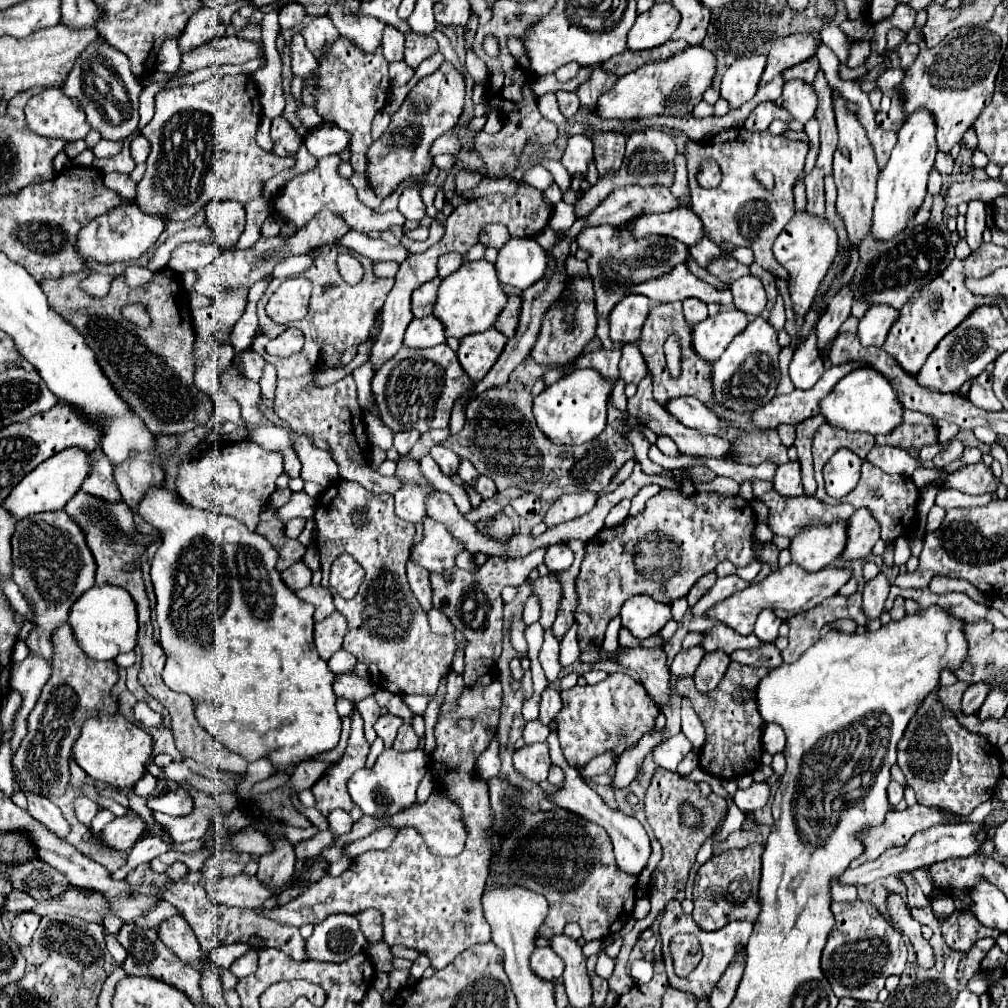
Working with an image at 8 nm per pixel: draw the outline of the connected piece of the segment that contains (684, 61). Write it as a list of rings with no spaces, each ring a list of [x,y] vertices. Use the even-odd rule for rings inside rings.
[[[700,45],[688,47],[682,53],[666,59],[644,65],[642,69],[622,75],[610,91],[602,93],[594,115],[600,119],[640,119],[652,115],[686,115],[692,113],[694,105],[702,101],[702,93],[712,85],[716,73],[714,53],[702,49]]]

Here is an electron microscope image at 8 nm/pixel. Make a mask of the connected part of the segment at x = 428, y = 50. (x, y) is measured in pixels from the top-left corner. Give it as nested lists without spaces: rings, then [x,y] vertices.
[[[408,33],[406,35],[406,49],[404,49],[404,61],[410,67],[418,67],[424,59],[432,57],[438,51],[436,39],[430,35],[420,35],[420,33]]]

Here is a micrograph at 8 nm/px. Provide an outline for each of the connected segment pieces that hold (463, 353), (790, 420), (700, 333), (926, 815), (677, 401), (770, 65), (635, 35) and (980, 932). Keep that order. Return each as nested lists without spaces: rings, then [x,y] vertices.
[[[488,329],[486,333],[474,333],[460,341],[460,365],[472,377],[474,383],[478,383],[490,371],[490,367],[500,357],[506,341],[508,337],[498,333],[496,329]]]
[[[856,363],[830,367],[812,389],[792,391],[788,395],[776,395],[768,405],[762,405],[760,409],[752,411],[754,427],[760,431],[768,431],[768,429],[778,429],[778,425],[784,423],[798,425],[804,419],[818,415],[820,399],[824,399],[832,391],[832,387],[856,367],[858,367]]]
[[[738,309],[720,311],[714,317],[708,317],[706,321],[698,323],[692,331],[692,349],[698,353],[698,357],[706,359],[708,363],[716,361],[728,343],[748,325],[746,313]]]
[[[914,805],[914,807],[908,807],[906,811],[888,811],[882,825],[862,831],[864,851],[860,857],[856,857],[850,863],[850,867],[858,867],[866,861],[874,861],[886,849],[894,845],[904,845],[914,833],[924,831],[932,825],[940,825],[942,821],[944,821],[942,813],[936,807]]]
[[[674,397],[674,401],[666,401],[666,411],[676,417],[682,425],[696,429],[700,433],[710,433],[710,435],[722,435],[724,439],[732,441],[736,437],[742,435],[740,429],[734,427],[726,427],[722,429],[722,421],[704,407],[702,401],[694,399],[694,397]]]
[[[794,33],[794,35],[786,35],[786,37],[776,39],[770,47],[766,71],[764,71],[760,83],[766,85],[776,75],[780,75],[784,69],[814,57],[818,45],[820,45],[820,41],[814,39],[810,33]]]
[[[654,3],[650,11],[638,15],[634,27],[628,33],[628,49],[644,51],[654,49],[670,41],[678,27],[678,11],[670,3]]]
[[[954,911],[952,917],[948,917],[946,921],[940,921],[940,929],[942,929],[942,937],[946,945],[962,953],[970,951],[970,947],[982,937],[998,939],[1000,935],[996,929],[988,929],[980,925],[974,913],[970,911]]]

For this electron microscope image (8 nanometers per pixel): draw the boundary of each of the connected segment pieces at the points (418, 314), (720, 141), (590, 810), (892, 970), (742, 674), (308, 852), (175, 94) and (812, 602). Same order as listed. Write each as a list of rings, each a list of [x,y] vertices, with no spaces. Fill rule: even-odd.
[[[436,277],[436,279],[424,283],[422,287],[418,287],[412,293],[412,313],[414,313],[416,319],[432,315],[432,307],[434,307],[434,301],[436,301],[438,285],[440,285],[440,279]]]
[[[726,129],[712,137],[694,141],[690,139],[684,147],[688,170],[689,188],[692,191],[692,211],[702,219],[708,237],[718,243],[730,243],[734,247],[748,247],[756,255],[756,263],[772,273],[776,279],[786,279],[786,271],[780,269],[772,255],[772,243],[786,223],[794,217],[794,181],[804,169],[808,154],[808,143],[794,141],[788,137],[776,137],[768,131]],[[702,159],[714,159],[722,169],[722,183],[716,189],[704,189],[696,181]],[[758,169],[770,171],[775,179],[774,189],[762,189],[752,173]]]
[[[551,732],[546,742],[548,743],[552,763],[561,767],[562,771],[564,771],[564,775],[566,775],[564,787],[562,787],[560,791],[556,791],[556,793],[546,793],[546,799],[552,801],[556,807],[562,807],[562,809],[566,809],[566,811],[572,811],[574,815],[580,815],[580,817],[586,819],[586,821],[592,821],[592,823],[602,825],[602,827],[608,831],[608,835],[610,835],[610,839],[612,839],[612,843],[614,843],[614,855],[616,855],[618,867],[620,867],[622,871],[626,871],[626,873],[638,877],[640,871],[642,871],[642,867],[646,865],[646,861],[648,861],[648,857],[650,857],[650,839],[648,839],[644,827],[640,825],[640,821],[634,819],[634,817],[628,817],[628,815],[624,815],[624,813],[620,813],[620,811],[616,811],[616,809],[612,809],[612,807],[608,807],[608,805],[600,799],[600,795],[578,775],[578,771],[574,771],[574,769],[568,765],[561,750],[557,733]]]
[[[834,901],[832,913],[836,925],[822,951],[822,971],[838,999],[850,997],[858,1001],[876,1001],[878,993],[884,989],[886,977],[904,971],[908,959],[904,939],[870,901]]]
[[[730,661],[726,675],[718,683],[718,687],[708,695],[702,695],[696,691],[692,677],[688,677],[688,679],[682,677],[676,681],[676,691],[682,697],[688,697],[692,701],[694,711],[706,729],[706,741],[700,751],[700,767],[704,771],[718,775],[722,779],[732,779],[742,773],[750,773],[752,769],[758,767],[760,755],[762,755],[760,737],[762,737],[764,721],[762,721],[760,713],[756,711],[756,703],[754,701],[738,703],[734,699],[734,691],[738,687],[744,687],[752,693],[756,689],[754,685],[758,685],[760,679],[764,679],[766,675],[768,675],[768,671],[762,667],[748,667],[748,665],[740,665],[740,663]]]
[[[320,831],[320,833],[316,833],[312,839],[300,841],[300,843],[294,845],[296,857],[298,857],[300,861],[306,861],[308,857],[320,855],[320,851],[322,851],[324,847],[328,847],[328,845],[332,843],[332,839],[334,839],[334,835],[332,835],[330,831]]]
[[[214,75],[202,83],[162,89],[156,95],[152,123],[142,129],[144,137],[152,143],[152,151],[146,159],[144,179],[138,183],[136,205],[144,213],[158,213],[166,221],[186,221],[214,199],[236,199],[246,203],[248,199],[260,197],[264,181],[294,165],[294,159],[274,157],[256,145],[254,135],[260,119],[262,105],[250,75]]]
[[[790,563],[782,569],[772,571],[764,581],[754,583],[754,585],[750,585],[748,589],[744,589],[740,593],[734,593],[734,597],[728,597],[726,601],[720,601],[718,605],[714,605],[714,609],[706,611],[706,617],[736,629],[736,633],[750,635],[752,629],[754,629],[756,615],[762,609],[770,609],[782,621],[786,621],[786,619],[790,619],[790,615],[808,611],[808,609],[820,605],[824,599],[836,595],[838,589],[850,579],[850,575],[852,575],[850,569],[830,569],[830,567],[826,567],[822,571],[816,571],[816,573],[806,573],[798,565]]]

